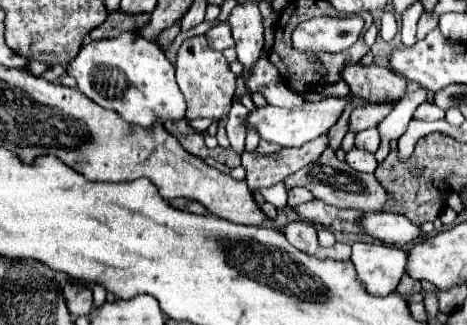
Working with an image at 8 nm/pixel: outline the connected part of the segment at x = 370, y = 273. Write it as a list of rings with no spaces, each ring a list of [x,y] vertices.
[[[353,244],[351,262],[357,268],[359,280],[373,296],[391,294],[405,268],[405,252],[401,248],[385,246],[385,244]]]

